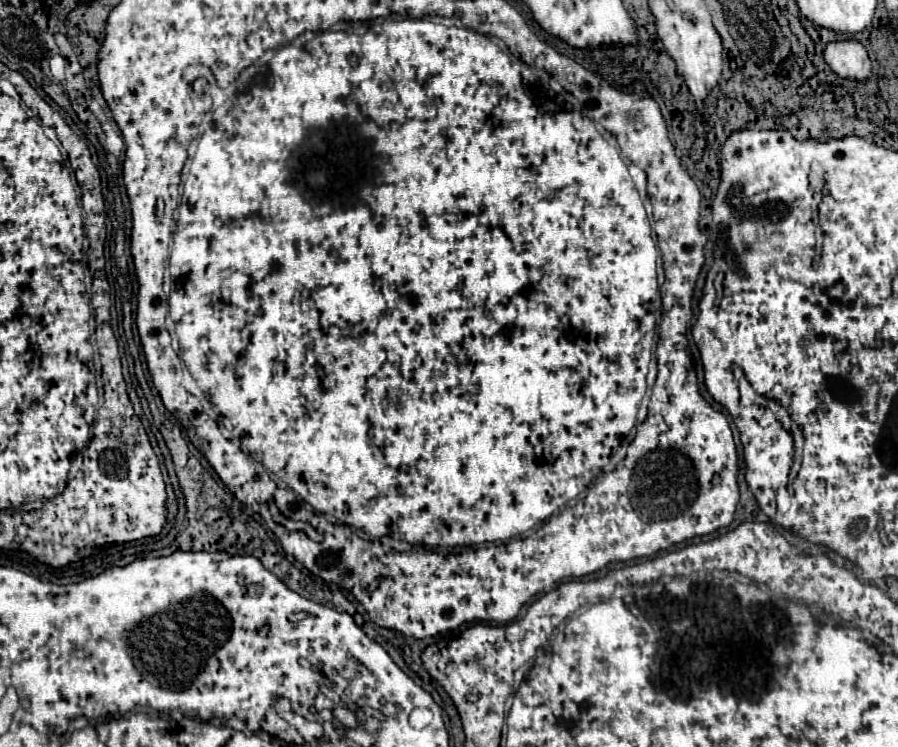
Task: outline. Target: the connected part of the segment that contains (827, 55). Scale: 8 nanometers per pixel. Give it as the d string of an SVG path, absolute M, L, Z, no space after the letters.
M856 39L828 43L824 49L824 59L830 65L830 69L844 79L864 81L872 73L868 51Z

